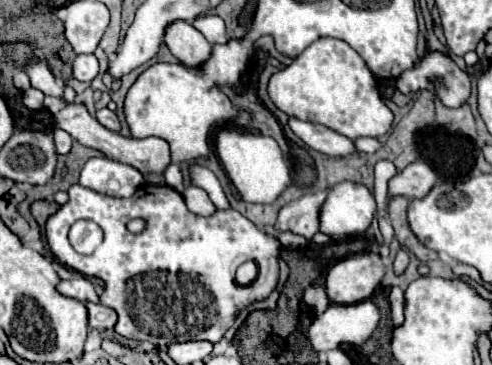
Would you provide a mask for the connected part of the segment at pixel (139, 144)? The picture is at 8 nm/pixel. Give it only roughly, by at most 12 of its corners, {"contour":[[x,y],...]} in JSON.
{"contour":[[83,105],[61,109],[55,127],[127,163],[143,177],[169,165],[161,137],[121,137]]}

